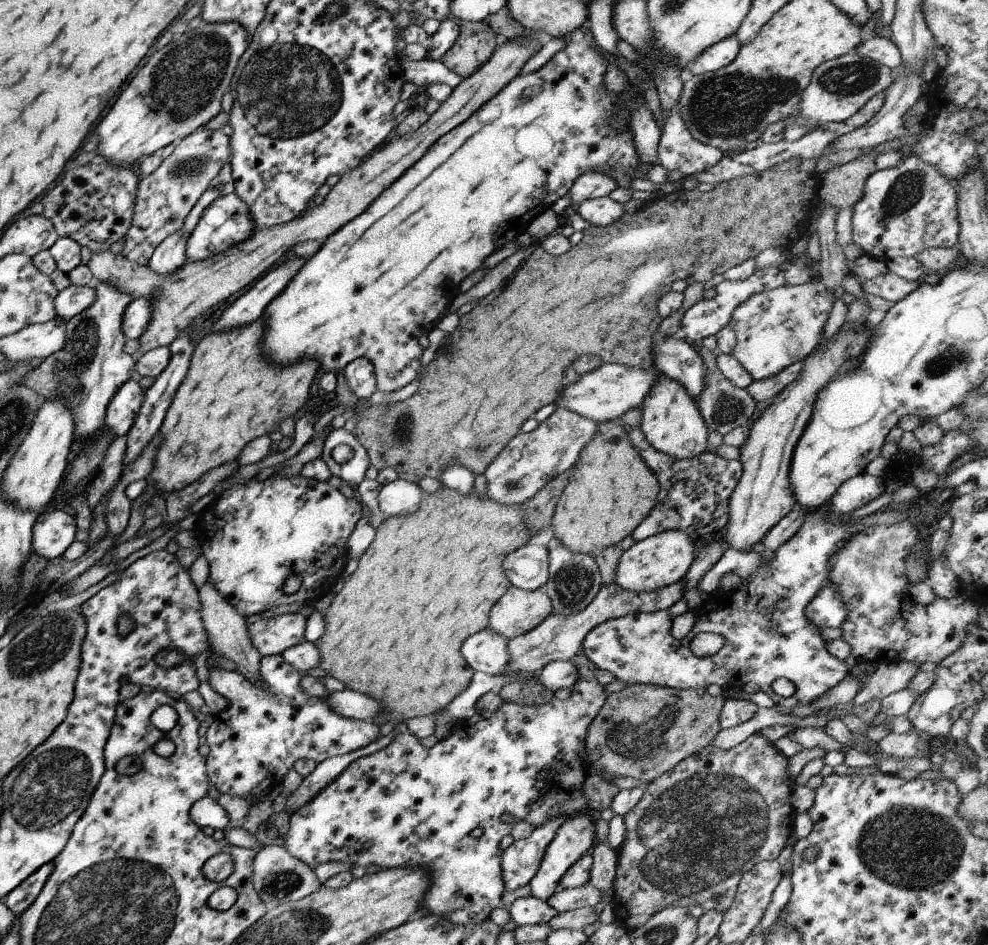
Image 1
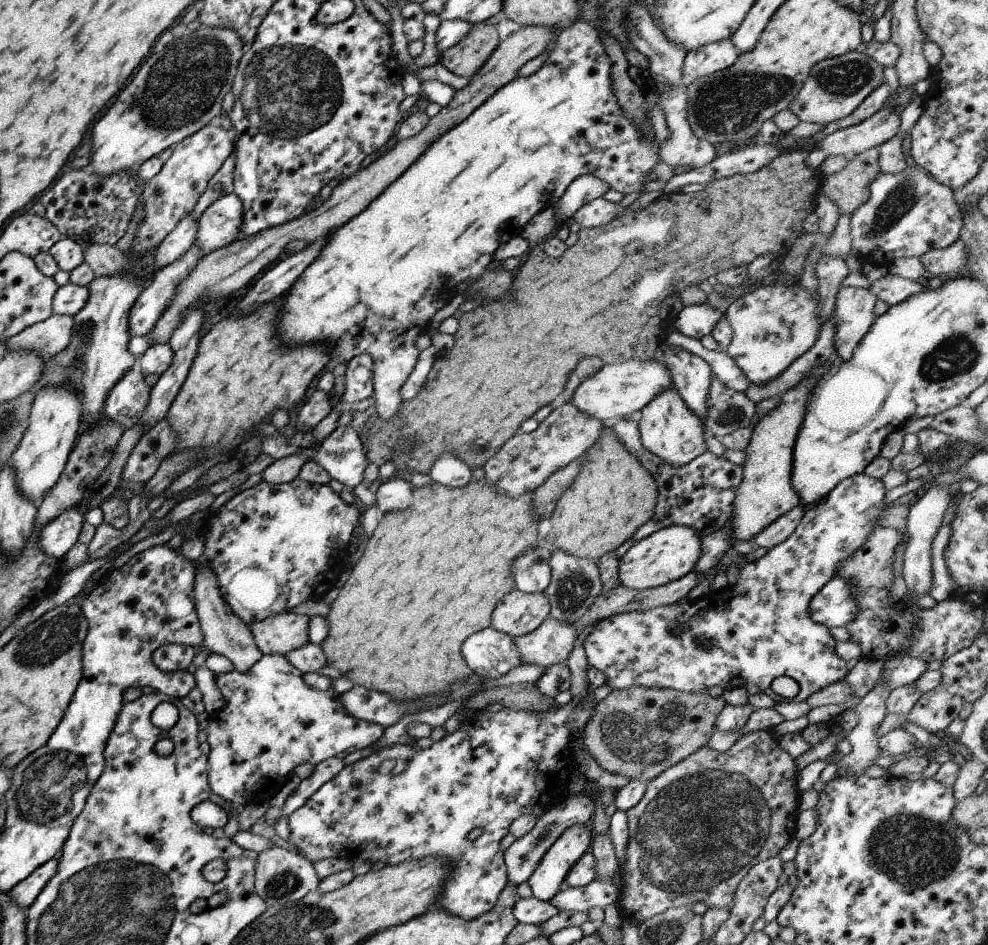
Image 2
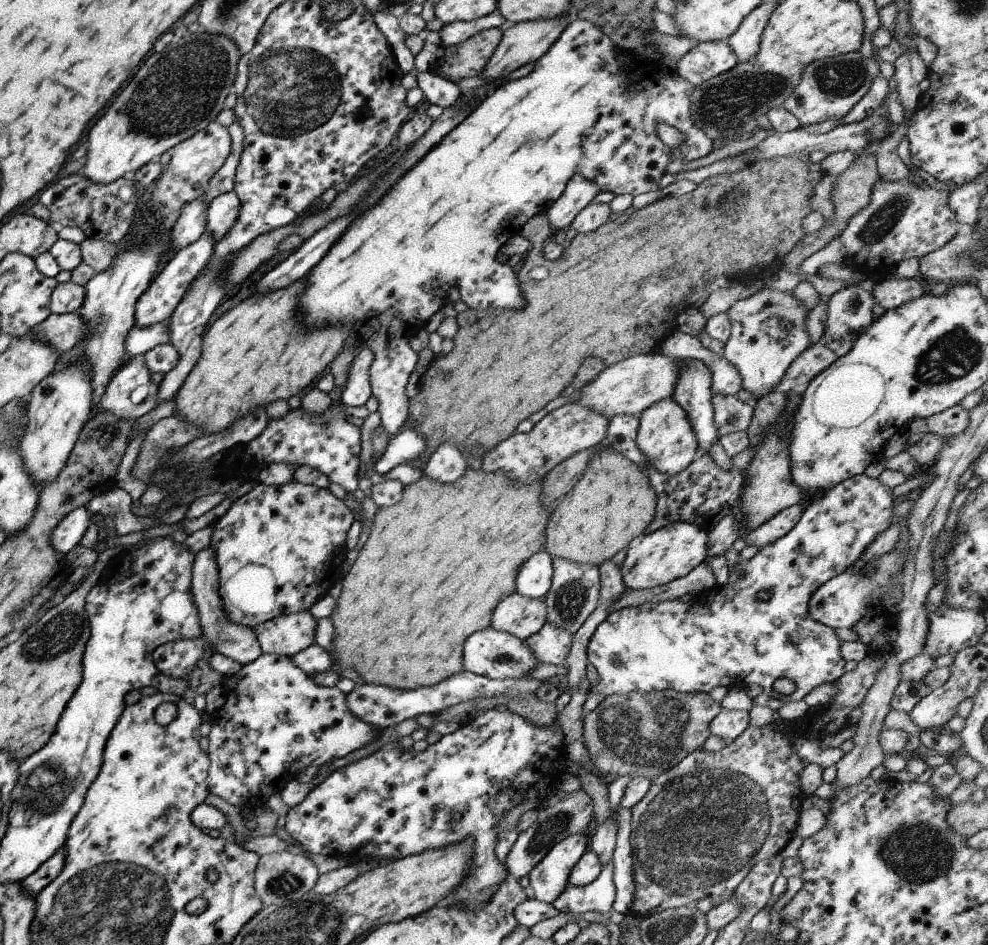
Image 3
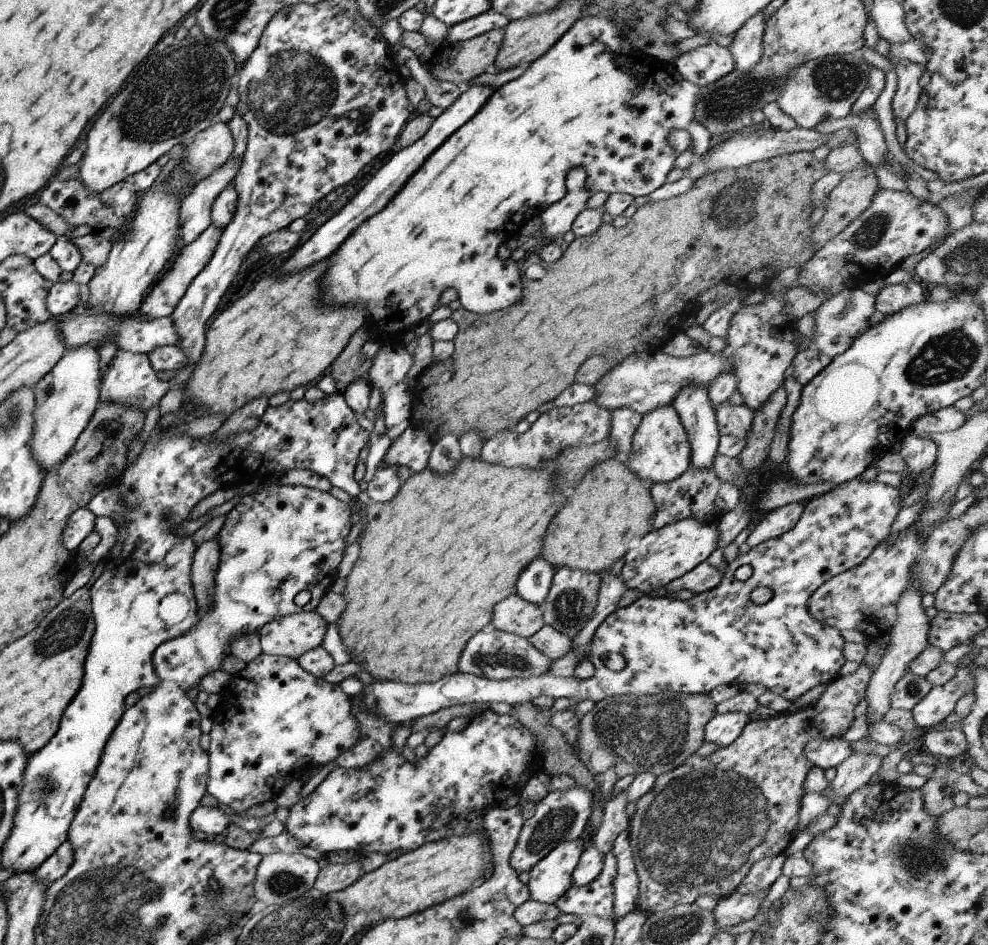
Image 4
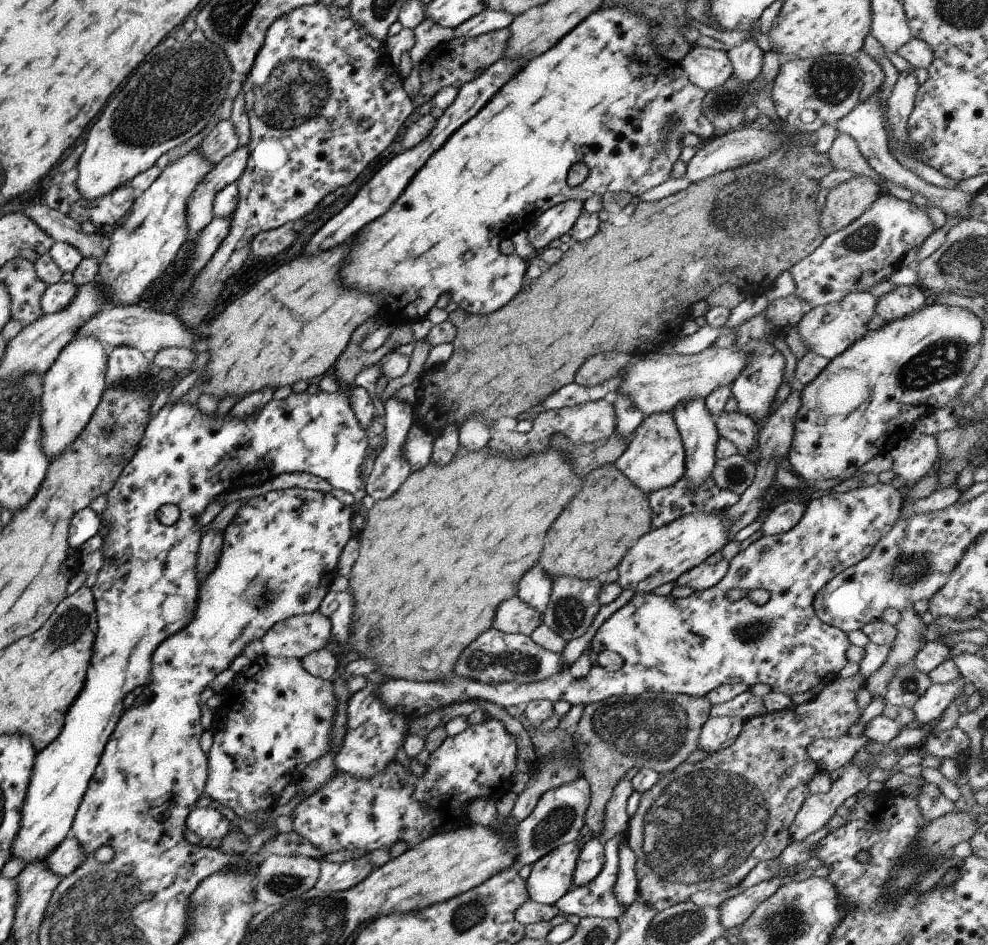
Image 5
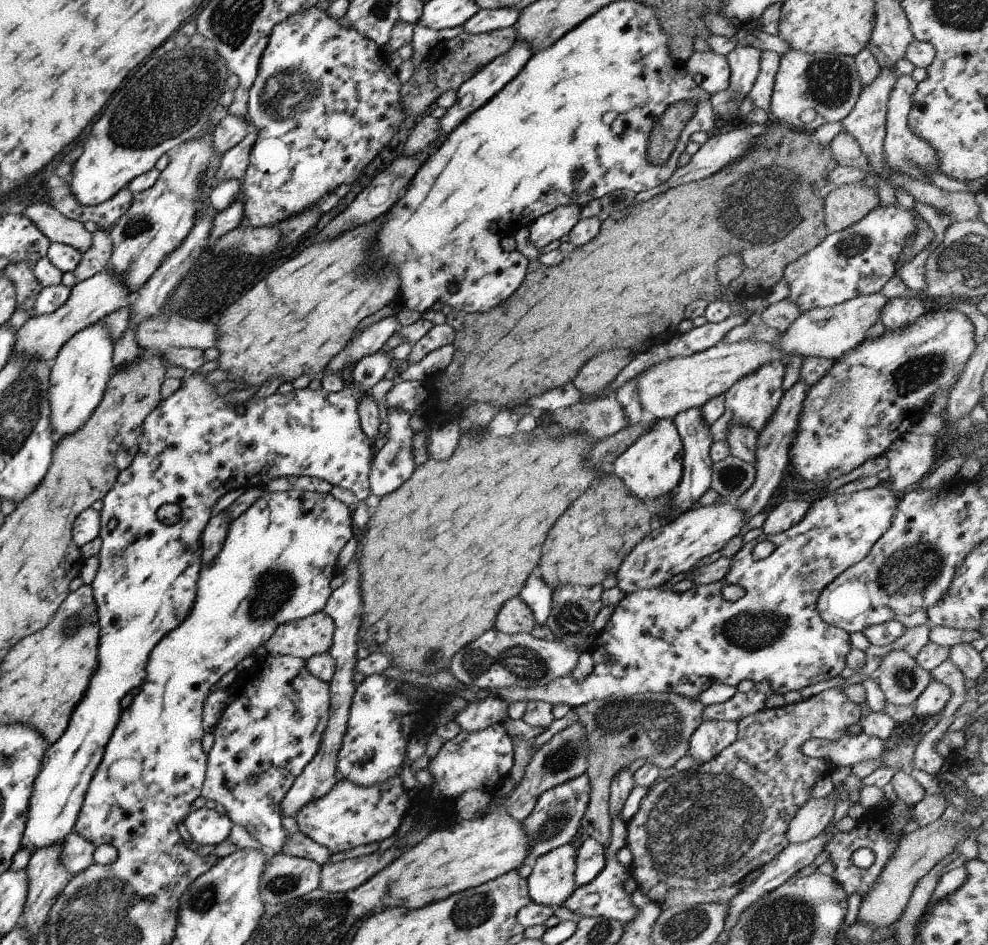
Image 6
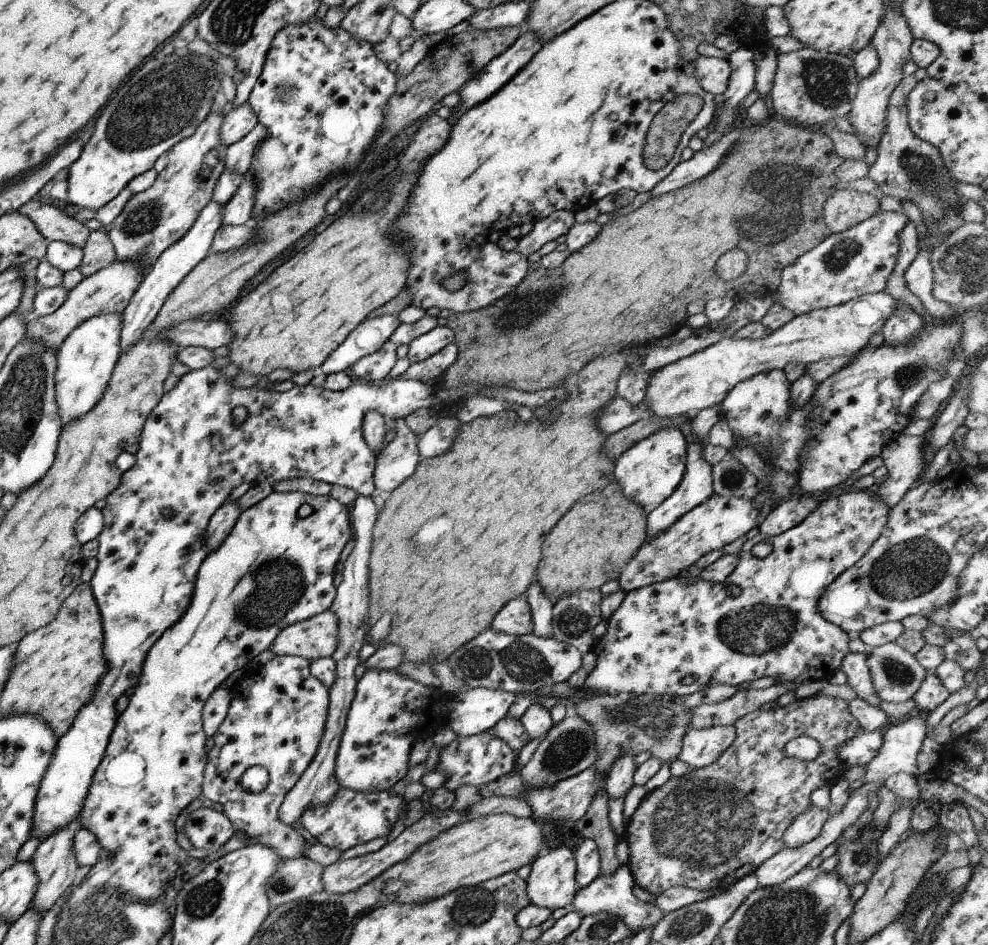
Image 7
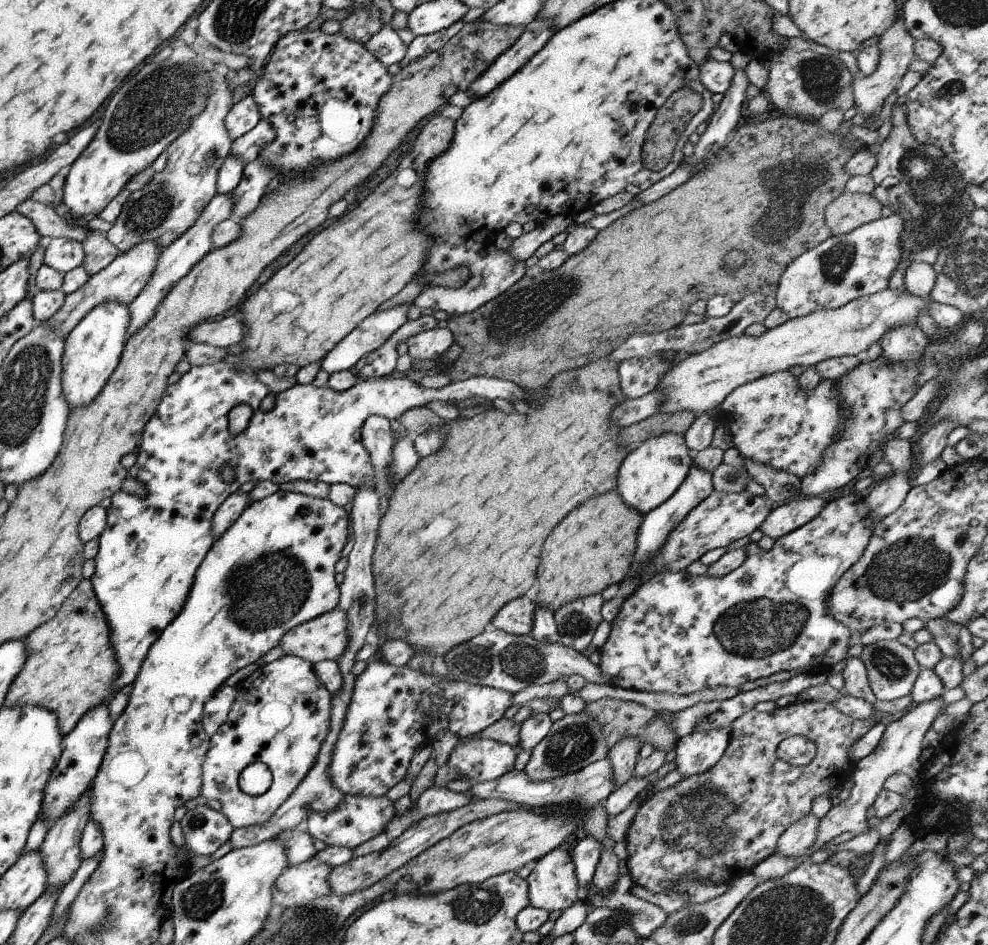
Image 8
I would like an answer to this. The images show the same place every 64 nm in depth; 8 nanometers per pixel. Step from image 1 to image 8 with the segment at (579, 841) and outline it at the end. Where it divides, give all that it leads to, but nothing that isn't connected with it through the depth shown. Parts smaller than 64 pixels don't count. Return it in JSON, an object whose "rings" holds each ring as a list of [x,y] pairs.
{"rings":[[[555,848],[535,861],[526,879],[528,902],[533,908],[552,912],[567,909],[578,900],[577,878],[570,854]]]}

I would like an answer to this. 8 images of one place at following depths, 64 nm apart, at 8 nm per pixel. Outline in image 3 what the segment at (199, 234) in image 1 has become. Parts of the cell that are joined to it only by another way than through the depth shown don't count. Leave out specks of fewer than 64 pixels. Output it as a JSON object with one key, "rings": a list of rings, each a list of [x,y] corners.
{"rings":[[[232,191],[215,196],[205,210],[204,232],[209,232],[217,243],[233,226],[237,212],[239,212],[239,200]]]}

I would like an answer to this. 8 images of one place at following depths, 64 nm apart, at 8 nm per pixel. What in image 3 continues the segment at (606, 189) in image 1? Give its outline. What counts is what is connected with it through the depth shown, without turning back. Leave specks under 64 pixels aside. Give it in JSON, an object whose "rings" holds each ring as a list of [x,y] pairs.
{"rings":[[[573,174],[559,199],[545,212],[553,232],[561,232],[570,226],[572,219],[591,203],[599,188],[585,180],[581,174]]]}

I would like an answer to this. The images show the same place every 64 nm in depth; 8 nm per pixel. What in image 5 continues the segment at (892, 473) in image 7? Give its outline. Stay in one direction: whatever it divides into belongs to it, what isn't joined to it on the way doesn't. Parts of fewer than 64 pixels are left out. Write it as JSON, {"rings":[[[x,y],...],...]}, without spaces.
{"rings":[[[910,433],[893,446],[888,453],[893,460],[891,472],[894,478],[902,478],[904,484],[915,483],[925,476],[937,461],[937,442],[933,435]]]}

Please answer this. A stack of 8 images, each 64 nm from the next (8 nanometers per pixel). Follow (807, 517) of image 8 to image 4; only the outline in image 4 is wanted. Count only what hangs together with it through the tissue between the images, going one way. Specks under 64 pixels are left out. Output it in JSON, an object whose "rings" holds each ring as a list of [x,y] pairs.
{"rings":[[[789,503],[768,512],[756,525],[751,526],[749,535],[744,542],[747,546],[754,547],[766,540],[781,536],[795,526],[802,510],[801,503]]]}

